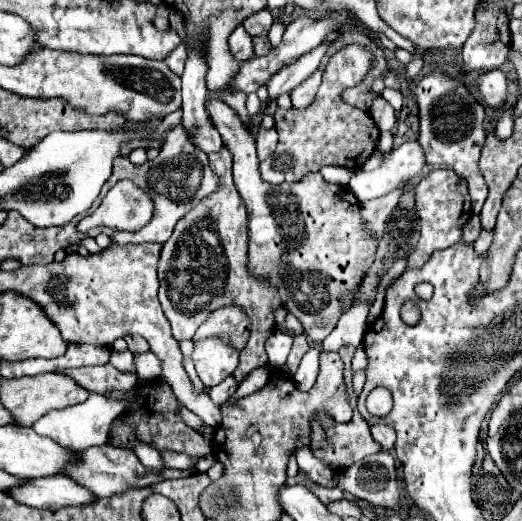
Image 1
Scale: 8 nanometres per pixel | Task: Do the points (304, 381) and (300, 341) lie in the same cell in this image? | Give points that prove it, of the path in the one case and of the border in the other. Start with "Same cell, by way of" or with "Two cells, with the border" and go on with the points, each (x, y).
Two cells, with the border (292, 378), (296, 374), (304, 354), (310, 350), (312, 344)

